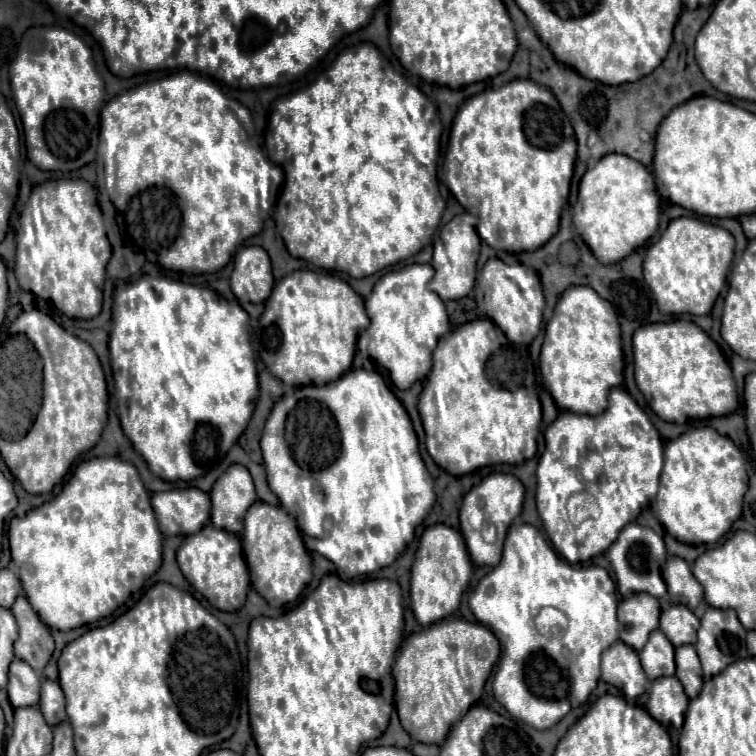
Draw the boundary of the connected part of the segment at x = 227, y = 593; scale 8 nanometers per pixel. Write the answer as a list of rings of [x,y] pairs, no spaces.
[[[206,524],[200,532],[188,536],[180,546],[178,564],[192,588],[196,588],[214,608],[222,612],[236,612],[244,606],[246,592],[250,588],[250,574],[236,534]]]

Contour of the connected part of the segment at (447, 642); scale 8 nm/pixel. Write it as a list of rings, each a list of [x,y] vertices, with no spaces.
[[[442,620],[412,634],[398,652],[392,668],[395,706],[404,730],[424,744],[442,744],[448,730],[472,706],[490,676],[500,654],[496,636],[480,624],[466,620]]]

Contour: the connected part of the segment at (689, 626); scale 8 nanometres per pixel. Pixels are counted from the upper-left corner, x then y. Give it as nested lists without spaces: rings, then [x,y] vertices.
[[[670,606],[660,614],[660,630],[674,646],[696,644],[700,620],[686,606]]]

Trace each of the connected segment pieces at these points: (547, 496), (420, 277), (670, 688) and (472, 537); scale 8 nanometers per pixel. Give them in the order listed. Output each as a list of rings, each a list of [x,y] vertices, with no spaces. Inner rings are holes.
[[[624,388],[610,390],[606,412],[598,416],[564,412],[546,428],[544,436],[546,450],[536,470],[538,514],[556,552],[570,564],[582,563],[612,544],[620,528],[656,496],[662,472],[662,440]],[[590,450],[604,458],[604,472],[596,482],[586,482],[580,474],[580,462]]]
[[[412,264],[384,274],[365,299],[370,326],[360,334],[357,349],[377,363],[380,371],[388,372],[396,388],[408,390],[414,382],[426,380],[432,370],[432,354],[442,336],[450,332],[450,320],[444,302],[430,290],[432,280],[430,264]]]
[[[676,676],[658,678],[656,682],[652,682],[646,710],[662,726],[672,726],[680,730],[686,708],[688,708],[688,696]]]
[[[490,474],[464,496],[464,502],[460,506],[460,532],[466,540],[468,554],[476,566],[496,566],[500,562],[502,544],[508,532],[508,526],[522,512],[522,504],[524,504],[524,486],[512,474]],[[484,524],[496,526],[496,542],[492,544],[484,542],[480,534]]]

